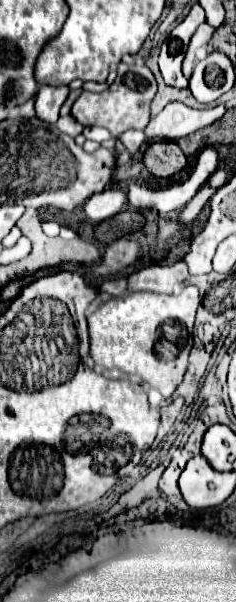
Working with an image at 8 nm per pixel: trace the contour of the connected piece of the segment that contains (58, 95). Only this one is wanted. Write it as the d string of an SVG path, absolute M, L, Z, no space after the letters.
M43 85L37 93L37 101L35 101L35 111L37 117L49 125L55 125L59 119L59 109L67 99L69 89L67 87L47 87Z

